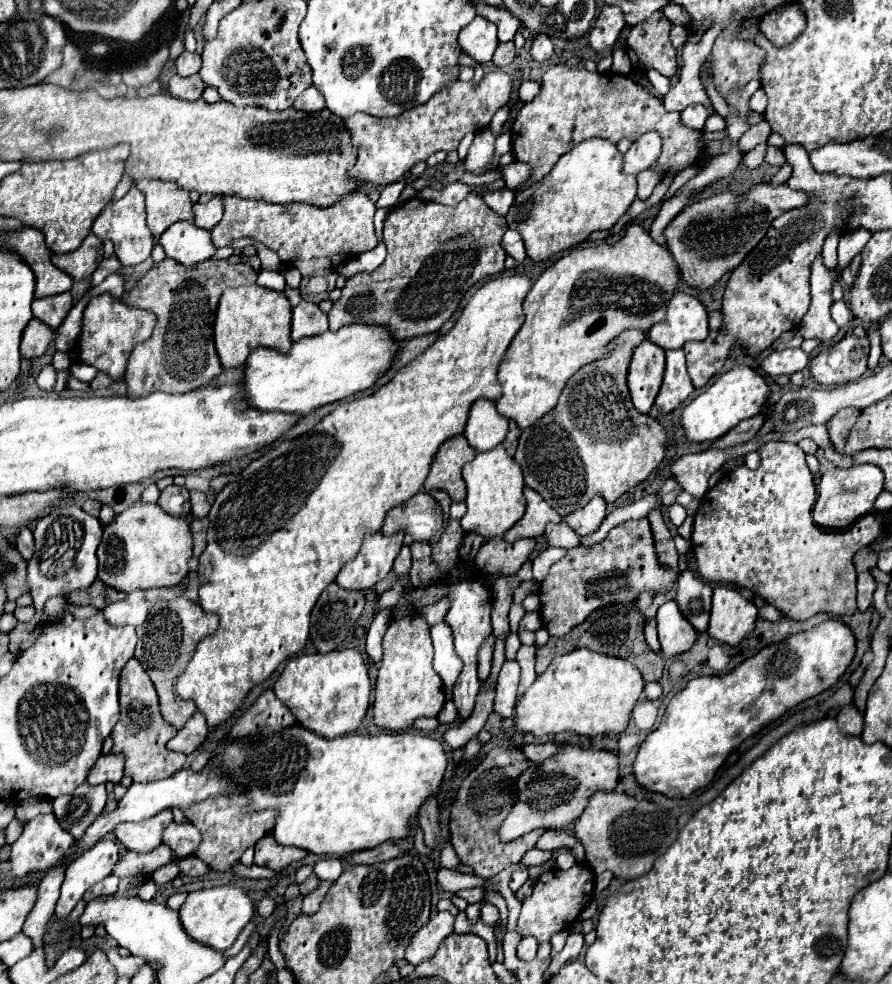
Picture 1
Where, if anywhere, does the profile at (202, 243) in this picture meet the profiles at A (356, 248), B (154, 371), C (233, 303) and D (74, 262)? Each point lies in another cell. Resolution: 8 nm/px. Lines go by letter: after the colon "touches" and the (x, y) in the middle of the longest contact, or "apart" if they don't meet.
A: touches (212, 240)
B: touches (189, 265)
C: apart
D: apart

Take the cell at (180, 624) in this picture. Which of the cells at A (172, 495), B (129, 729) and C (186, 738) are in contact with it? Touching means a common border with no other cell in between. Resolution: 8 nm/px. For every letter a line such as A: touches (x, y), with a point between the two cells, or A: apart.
A: apart
B: touches (156, 693)
C: touches (186, 720)

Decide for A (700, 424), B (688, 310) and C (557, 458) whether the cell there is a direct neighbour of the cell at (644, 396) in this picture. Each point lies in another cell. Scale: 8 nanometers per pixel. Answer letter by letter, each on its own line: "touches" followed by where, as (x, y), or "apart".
A: apart
B: touches (655, 343)
C: touches (626, 380)

